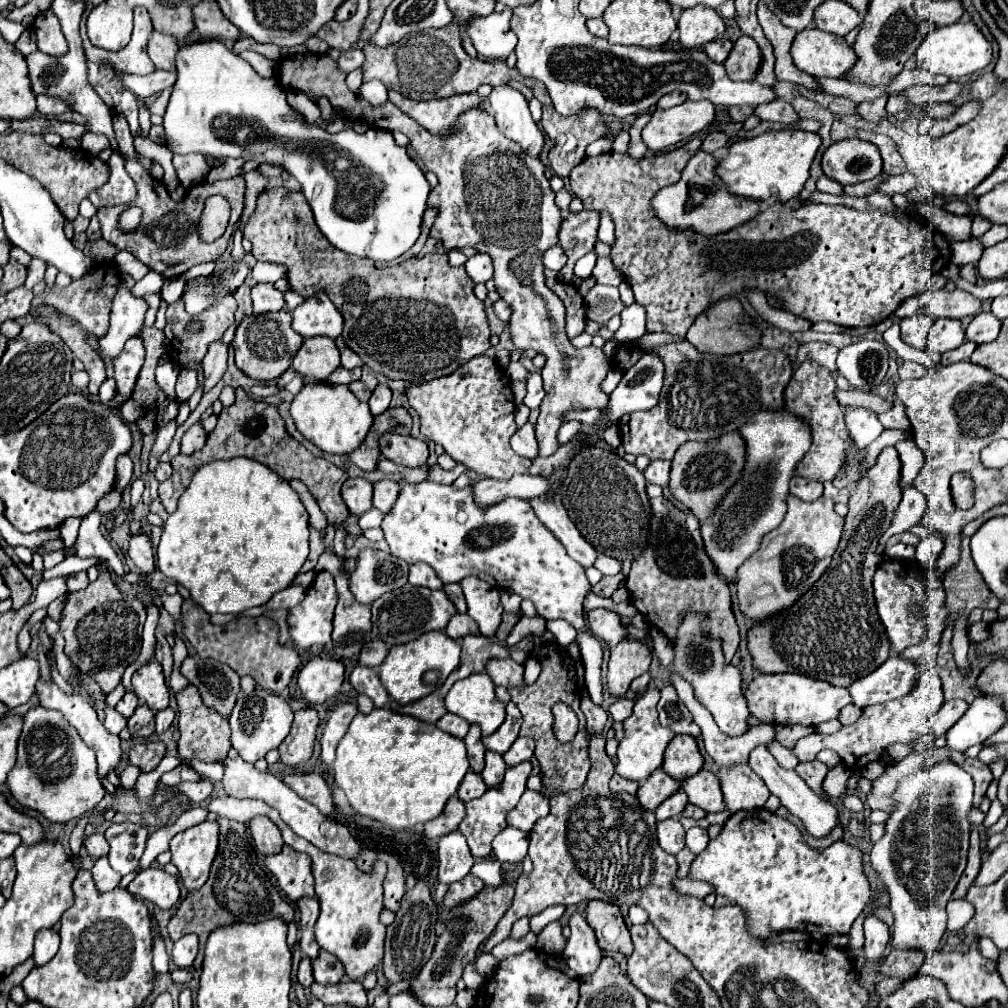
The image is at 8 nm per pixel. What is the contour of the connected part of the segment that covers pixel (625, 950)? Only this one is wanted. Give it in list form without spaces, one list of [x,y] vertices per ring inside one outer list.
[[[590,900],[586,910],[586,920],[594,928],[598,946],[608,952],[620,952],[624,956],[632,954],[630,932],[624,924],[622,912],[616,904]]]

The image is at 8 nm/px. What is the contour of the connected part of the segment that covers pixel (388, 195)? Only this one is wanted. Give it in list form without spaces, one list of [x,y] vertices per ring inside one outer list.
[[[200,40],[200,42],[192,42],[188,46],[182,46],[178,50],[176,56],[176,84],[164,114],[164,130],[166,130],[166,144],[174,154],[190,154],[190,152],[200,152],[200,154],[208,154],[214,158],[244,158],[244,160],[256,160],[256,162],[268,162],[268,164],[282,164],[286,172],[290,172],[300,184],[302,184],[302,192],[306,194],[306,200],[314,212],[316,224],[320,228],[320,232],[328,238],[328,242],[336,248],[340,248],[346,254],[354,254],[360,258],[370,258],[374,262],[390,262],[396,260],[398,256],[402,256],[406,250],[410,250],[414,246],[414,242],[420,236],[420,226],[422,226],[422,216],[426,212],[426,200],[430,194],[430,184],[424,176],[424,172],[418,168],[418,164],[408,156],[406,148],[398,146],[392,138],[390,132],[380,130],[380,128],[370,128],[366,134],[358,134],[354,132],[354,128],[346,128],[338,134],[328,134],[326,130],[312,126],[308,122],[304,122],[304,118],[300,114],[296,114],[288,104],[286,104],[286,90],[278,84],[276,78],[262,78],[260,74],[254,72],[254,68],[242,60],[238,54],[230,52],[220,40]]]

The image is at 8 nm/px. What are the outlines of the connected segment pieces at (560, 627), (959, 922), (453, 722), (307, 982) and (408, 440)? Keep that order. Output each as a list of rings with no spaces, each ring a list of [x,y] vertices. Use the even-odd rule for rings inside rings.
[[[552,620],[552,622],[548,622],[546,628],[554,634],[556,642],[558,642],[562,648],[570,646],[570,644],[574,642],[574,638],[576,638],[576,630],[574,630],[570,624],[566,624],[564,620]]]
[[[950,900],[948,902],[948,932],[958,932],[974,916],[974,906],[968,900]]]
[[[446,714],[444,718],[440,718],[440,722],[436,726],[440,730],[456,736],[456,738],[464,738],[468,734],[468,728],[470,728],[470,724],[464,718],[456,716],[456,714]]]
[[[304,956],[302,960],[300,960],[300,968],[298,968],[298,982],[308,990],[310,986],[312,986],[312,982],[314,982],[314,978],[312,978],[312,964],[310,964],[310,960]]]
[[[386,432],[378,440],[380,454],[396,464],[402,464],[406,468],[418,468],[426,464],[428,458],[428,446],[422,440],[416,440],[412,436],[400,436]]]

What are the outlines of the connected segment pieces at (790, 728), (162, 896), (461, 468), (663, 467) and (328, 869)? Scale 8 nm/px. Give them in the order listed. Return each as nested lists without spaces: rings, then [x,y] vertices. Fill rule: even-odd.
[[[776,724],[774,728],[776,728],[776,740],[786,748],[794,748],[796,740],[816,732],[814,728],[806,728],[800,724]]]
[[[146,868],[128,884],[128,892],[140,900],[156,904],[160,910],[178,906],[180,884],[176,876],[166,874],[162,868]]]
[[[438,464],[430,468],[430,480],[438,482],[438,484],[452,484],[460,474],[464,474],[468,468],[464,464],[458,464],[454,470],[442,470]]]
[[[654,460],[644,470],[646,482],[658,484],[658,486],[666,486],[668,484],[668,474],[670,474],[670,462],[668,460]]]
[[[220,796],[208,802],[208,812],[214,812],[218,816],[226,816],[238,822],[248,824],[254,816],[268,816],[282,832],[282,838],[288,846],[292,846],[296,852],[304,852],[312,858],[312,874],[314,874],[314,888],[316,888],[316,898],[320,902],[320,918],[314,926],[316,942],[320,944],[322,950],[334,954],[346,970],[346,976],[350,980],[362,978],[368,974],[384,956],[384,936],[386,936],[386,926],[380,922],[380,912],[384,908],[382,902],[382,880],[386,874],[386,864],[380,862],[376,864],[372,874],[364,874],[356,868],[352,860],[344,860],[334,854],[320,852],[314,844],[308,844],[308,840],[296,836],[280,818],[280,814],[264,804],[262,800],[238,800],[230,796]],[[252,816],[252,818],[250,818]]]

